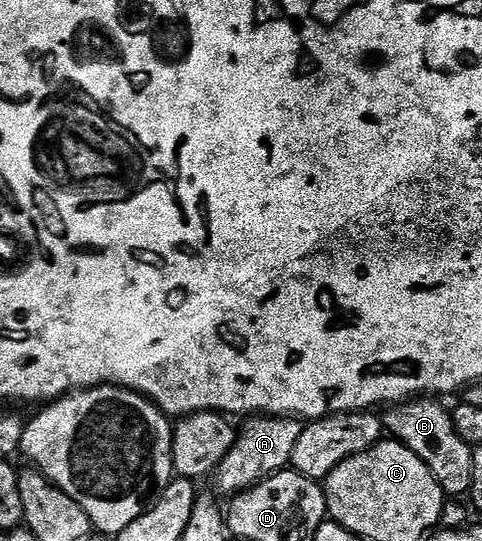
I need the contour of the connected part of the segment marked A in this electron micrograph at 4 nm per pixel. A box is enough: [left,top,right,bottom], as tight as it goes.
[214,415,304,494]

